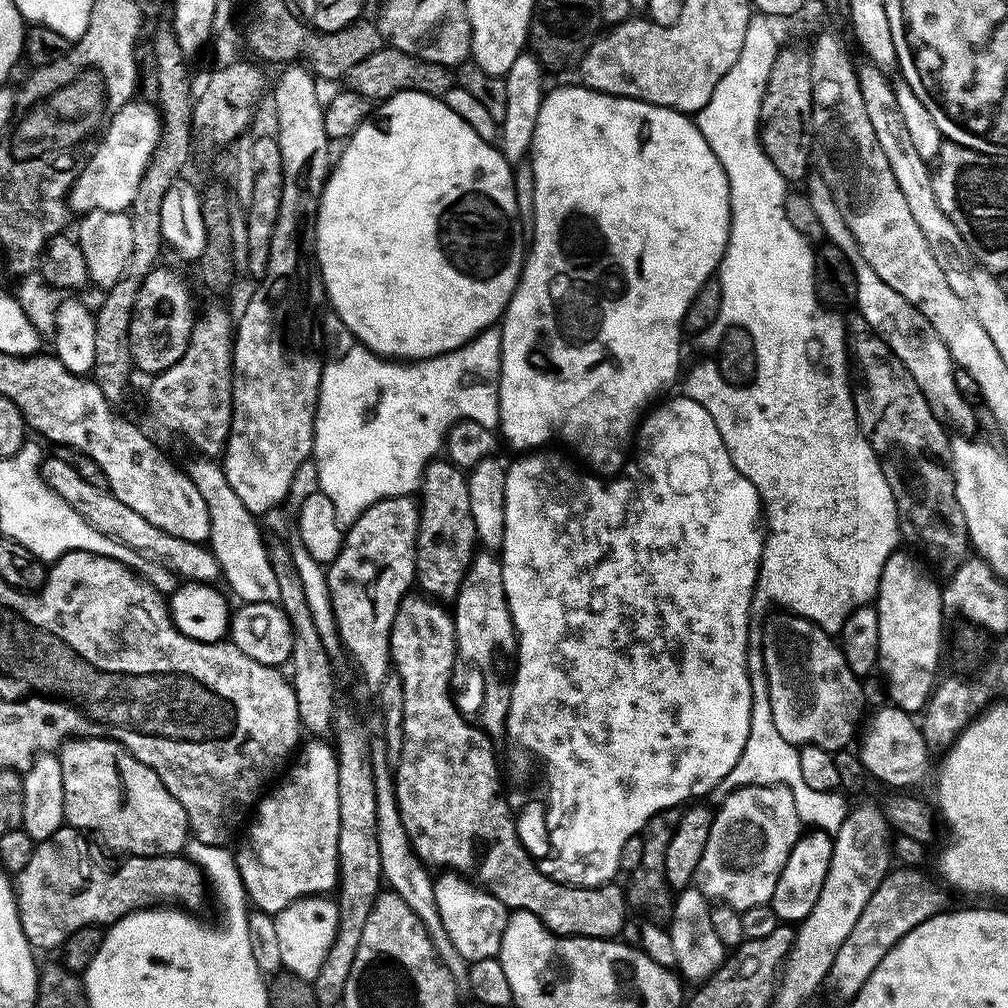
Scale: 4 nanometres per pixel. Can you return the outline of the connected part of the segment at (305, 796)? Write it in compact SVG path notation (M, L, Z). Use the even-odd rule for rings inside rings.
M312 738L309 741L308 745L305 743L299 749L283 779L261 795L251 813L250 823L247 825L248 833L245 834L240 849L235 849L234 852L248 899L261 912L275 914L290 906L290 902L300 900L303 896L331 893L337 887L340 878L336 754L333 745L323 739Z

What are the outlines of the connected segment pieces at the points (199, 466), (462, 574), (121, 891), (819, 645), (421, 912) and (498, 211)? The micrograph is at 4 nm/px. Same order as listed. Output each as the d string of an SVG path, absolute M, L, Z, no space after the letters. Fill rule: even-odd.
M196 459L200 460L194 461L190 466L187 465L186 471L194 486L198 488L198 494L202 494L202 502L206 502L208 511L206 544L212 549L214 558L218 558L223 583L228 583L227 591L233 597L236 595L237 601L245 604L276 602L279 598L277 579L274 578L274 570L270 566L269 547L260 537L262 528L257 517L248 512L246 506L242 506L230 482L226 482L223 467L215 459Z
M437 458L428 465L424 472L423 481L418 489L418 503L420 505L420 530L416 539L416 579L429 597L441 602L452 602L460 593L460 587L472 565L472 557L478 551L474 514L470 514L470 494L468 493L468 478L461 469L457 468L447 458Z
M69 826L59 828L53 836L39 841L33 847L30 862L26 862L26 866L22 866L22 870L15 873L16 909L20 915L22 930L33 949L59 949L75 931L92 925L111 926L126 914L137 912L139 908L183 906L192 910L199 902L200 895L206 892L202 883L201 869L197 868L187 855L130 856L121 859L121 864L113 872L103 872L102 869L92 865L92 856L88 853L88 844L84 841L84 836L85 833L79 828Z
M781 615L781 620L769 631L764 646L764 668L769 682L770 710L774 714L774 726L786 742L797 746L812 745L833 754L847 749L852 735L857 735L864 716L864 688L861 677L850 670L844 657L844 649L831 635L823 632L807 616Z
M377 746L371 749L372 757L372 773L376 779L376 801L378 802L378 850L382 850L382 874L384 875L383 883L387 885L391 891L398 894L398 898L402 898L402 902L406 902L406 906L410 906L410 910L414 910L414 914L418 914L418 918L426 926L426 930L430 934L430 938L434 942L434 950L440 956L440 960L448 969L453 978L457 982L463 981L468 975L470 967L469 961L462 958L462 954L458 954L458 950L454 950L454 942L450 942L450 934L446 934L446 926L442 926L442 918L438 918L438 906L434 902L434 876L430 871L429 865L423 864L410 846L410 840L406 834L406 826L402 826L400 821L400 811L398 810L398 802L396 801L396 789L394 787L394 776L390 771L390 761L383 747Z
M399 92L390 97L389 100L383 101L377 108L380 109L377 112L375 109L375 111L369 114L358 126L358 130L354 130L351 136L348 137L346 143L341 147L345 148L341 150L340 157L338 155L335 157L334 163L328 173L328 181L322 190L322 198L316 211L314 259L316 268L320 272L320 281L324 284L324 295L327 303L330 305L331 311L336 312L338 318L342 318L342 322L346 322L346 326L350 326L350 330L363 347L375 352L377 356L391 358L397 362L429 360L431 356L441 356L447 352L458 350L463 344L469 344L475 336L493 327L503 317L504 310L508 307L510 298L516 289L516 283L520 281L520 271L524 269L524 261L526 259L526 224L525 221L520 219L520 211L518 210L516 178L513 165L508 164L501 149L495 143L483 140L478 134L474 134L474 130L470 130L470 126L466 122L462 122L462 118L458 118L458 114L454 114L454 110L450 110L450 106L446 106L443 98L431 96L430 94L422 94L421 92Z

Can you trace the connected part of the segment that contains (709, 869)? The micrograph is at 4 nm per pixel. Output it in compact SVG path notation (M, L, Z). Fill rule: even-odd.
M752 784L748 788L727 793L723 799L724 805L715 809L710 838L702 854L702 862L698 864L694 884L709 901L729 904L743 914L754 906L771 905L780 875L802 835L800 811L792 791L783 786Z

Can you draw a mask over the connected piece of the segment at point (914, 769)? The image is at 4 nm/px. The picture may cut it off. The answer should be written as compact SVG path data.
M895 706L887 707L878 709L872 721L870 716L863 725L864 741L858 747L858 755L873 781L881 780L892 790L908 790L904 788L918 783L927 774L930 747L921 729L916 724L912 725L913 717L909 713Z

